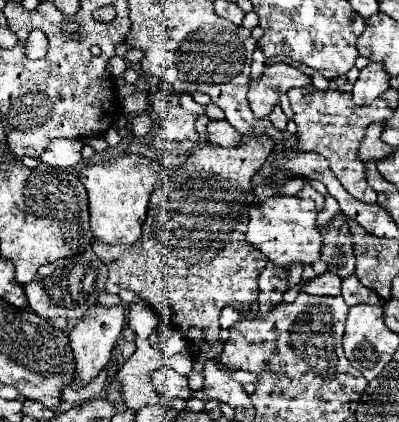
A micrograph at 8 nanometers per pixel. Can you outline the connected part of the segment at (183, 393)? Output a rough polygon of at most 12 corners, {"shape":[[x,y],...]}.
{"shape":[[172,368],[152,372],[156,392],[174,398],[194,398],[186,376]]}

